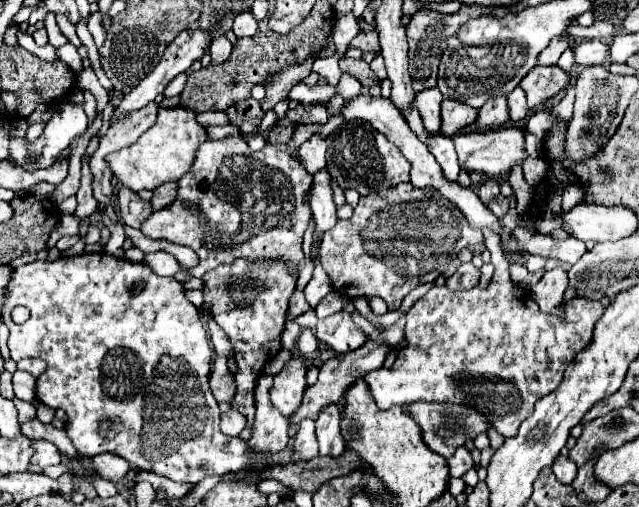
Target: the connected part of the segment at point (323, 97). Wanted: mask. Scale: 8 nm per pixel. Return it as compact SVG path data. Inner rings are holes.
M296 83L290 93L288 99L298 99L300 103L316 103L316 101L330 101L334 95L338 95L336 87L332 85L324 85L324 87L308 87L304 83Z

